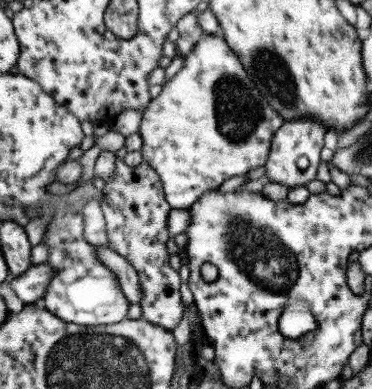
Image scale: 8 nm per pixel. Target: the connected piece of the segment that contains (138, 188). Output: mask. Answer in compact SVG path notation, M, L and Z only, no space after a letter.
M113 153L115 170L101 190L100 207L106 224L106 235L109 248L125 258L138 272L140 280L141 307L140 318L151 324L159 325L165 330L172 328L183 318L186 307L180 296L179 275L167 263L169 253L166 242L170 239L167 233L167 214L169 205L165 200L162 184L155 171L145 163L145 159L135 167L128 167Z

